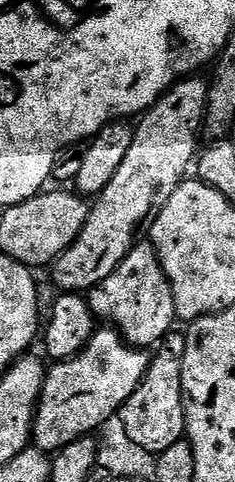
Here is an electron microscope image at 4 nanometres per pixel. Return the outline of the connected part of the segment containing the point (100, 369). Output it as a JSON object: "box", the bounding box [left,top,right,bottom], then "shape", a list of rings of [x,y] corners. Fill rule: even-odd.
{"box":[32,327,152,455],"shape":[[[98,327],[86,348],[66,361],[51,364],[46,370],[44,387],[38,397],[32,426],[33,448],[53,455],[68,443],[89,437],[110,416],[117,414],[144,379],[152,360],[149,352],[127,345],[121,333],[113,327]]]}

